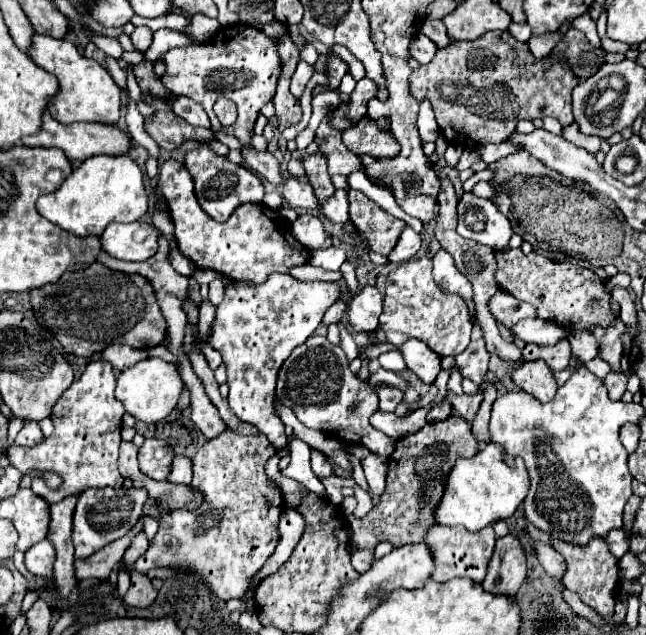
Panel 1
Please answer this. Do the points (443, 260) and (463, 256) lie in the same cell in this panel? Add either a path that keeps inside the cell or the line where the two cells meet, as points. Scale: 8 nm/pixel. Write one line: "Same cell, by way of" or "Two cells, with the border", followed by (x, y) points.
Two cells, with the border (441, 248), (444, 248), (452, 255), (460, 273), (463, 273), (472, 284), (472, 301), (474, 302), (474, 312), (472, 315)

